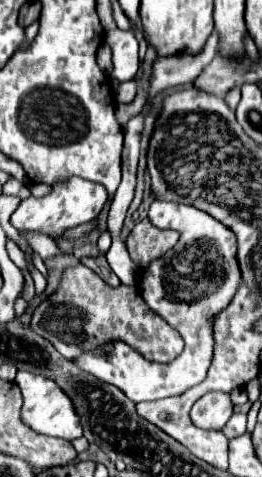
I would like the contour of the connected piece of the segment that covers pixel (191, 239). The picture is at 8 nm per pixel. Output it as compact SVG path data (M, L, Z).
M154 200L148 218L158 228L182 230L176 246L170 248L166 256L154 260L150 268L140 272L136 286L142 298L150 302L150 308L182 334L184 352L168 364L158 364L148 362L138 352L134 352L134 348L116 340L100 344L90 352L82 352L82 356L74 360L74 364L78 364L78 368L84 372L90 372L94 378L120 388L132 402L176 396L206 378L214 356L212 316L230 304L242 280L236 260L236 236L210 214L194 206Z

